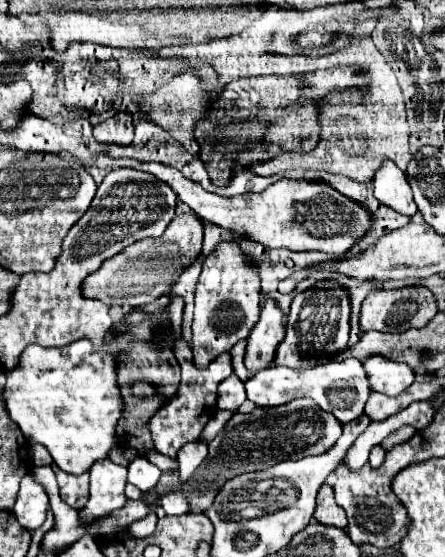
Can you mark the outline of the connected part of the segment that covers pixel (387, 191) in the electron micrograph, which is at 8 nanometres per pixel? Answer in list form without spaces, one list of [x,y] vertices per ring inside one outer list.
[[[384,162],[374,178],[374,196],[380,204],[404,214],[416,214],[416,202],[412,198],[412,190],[408,178],[402,170],[394,166],[394,162]]]

